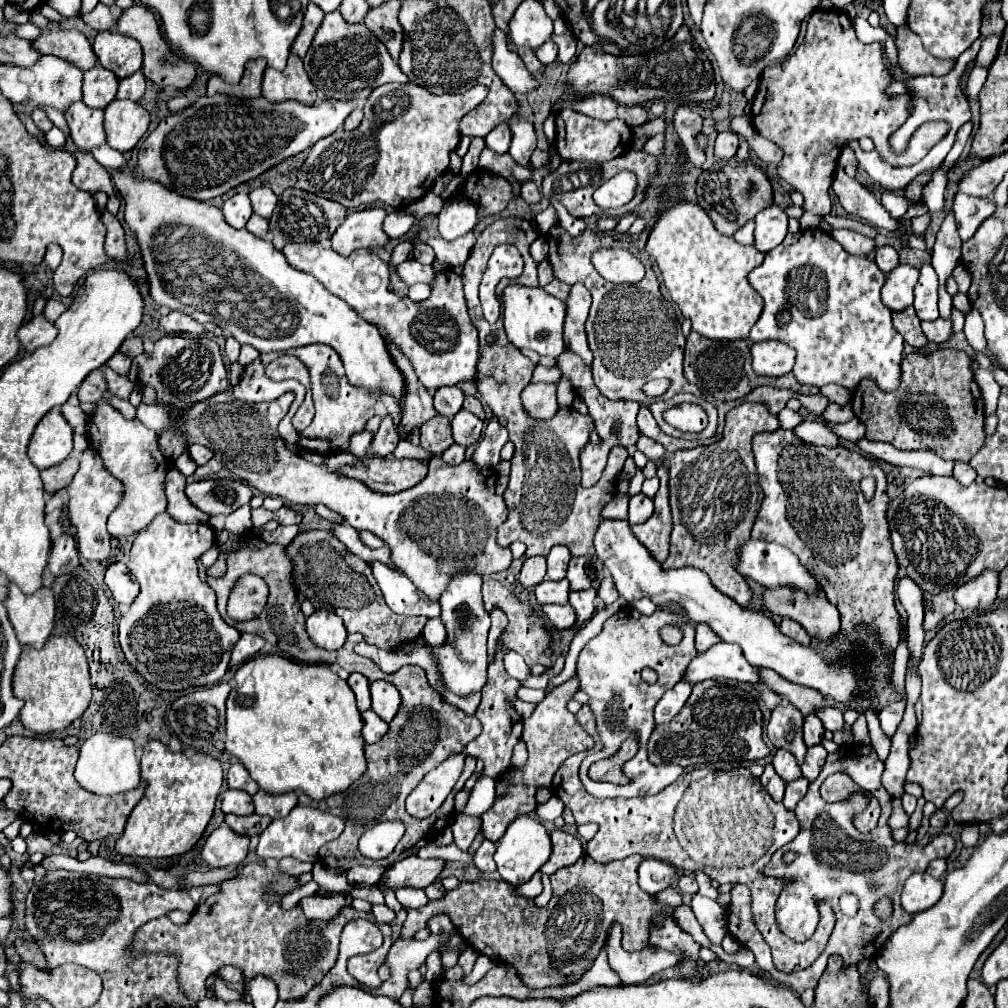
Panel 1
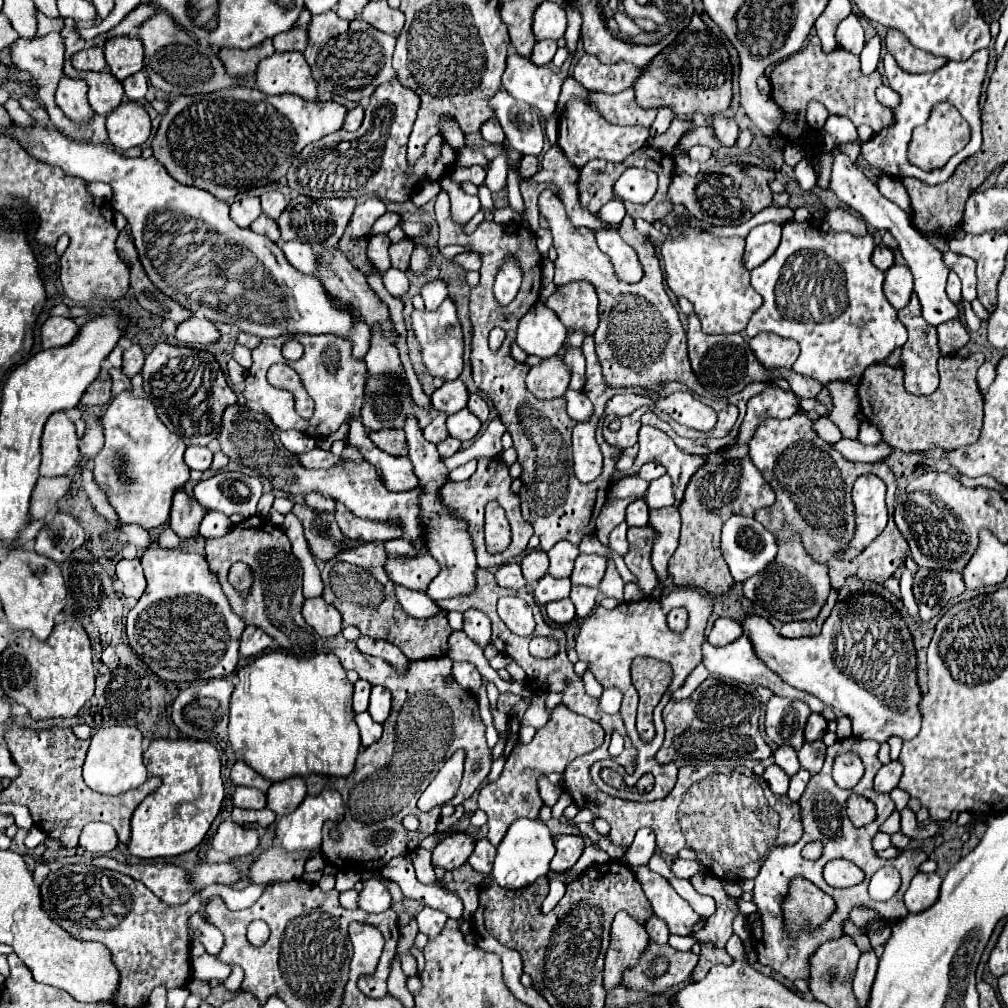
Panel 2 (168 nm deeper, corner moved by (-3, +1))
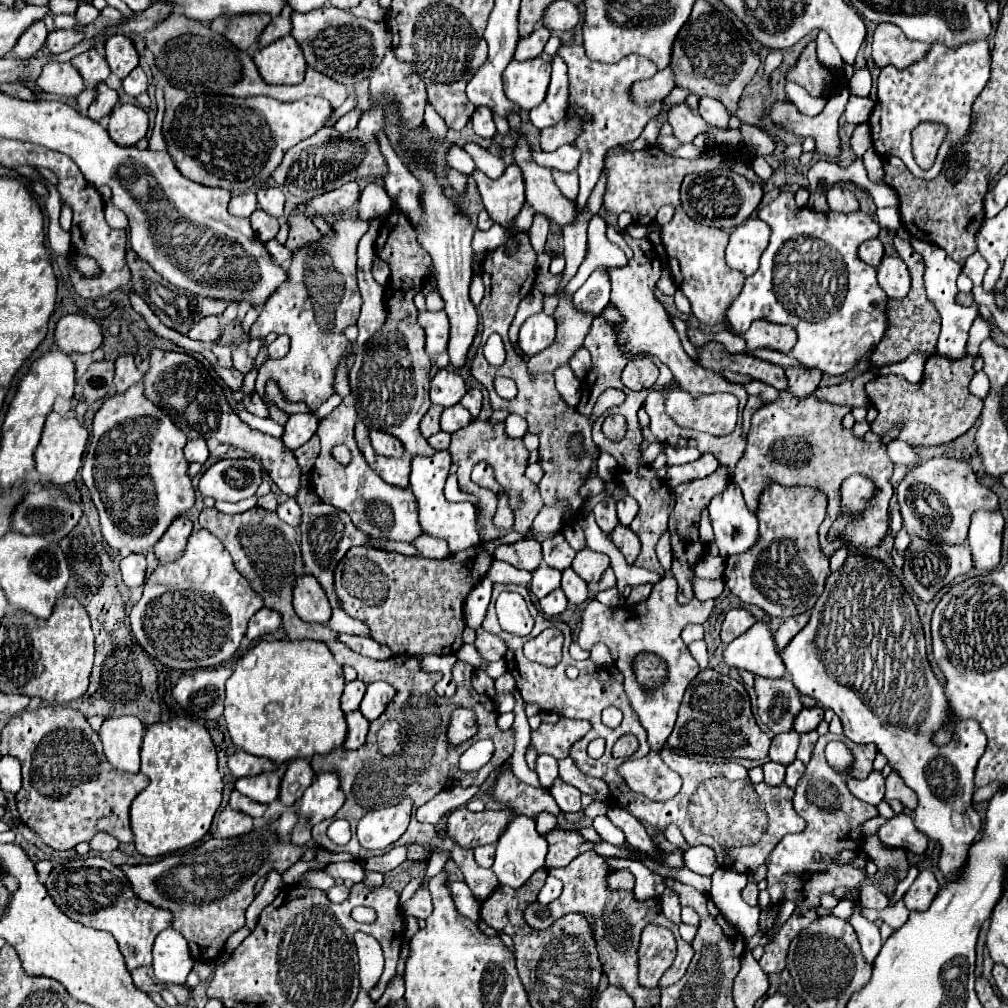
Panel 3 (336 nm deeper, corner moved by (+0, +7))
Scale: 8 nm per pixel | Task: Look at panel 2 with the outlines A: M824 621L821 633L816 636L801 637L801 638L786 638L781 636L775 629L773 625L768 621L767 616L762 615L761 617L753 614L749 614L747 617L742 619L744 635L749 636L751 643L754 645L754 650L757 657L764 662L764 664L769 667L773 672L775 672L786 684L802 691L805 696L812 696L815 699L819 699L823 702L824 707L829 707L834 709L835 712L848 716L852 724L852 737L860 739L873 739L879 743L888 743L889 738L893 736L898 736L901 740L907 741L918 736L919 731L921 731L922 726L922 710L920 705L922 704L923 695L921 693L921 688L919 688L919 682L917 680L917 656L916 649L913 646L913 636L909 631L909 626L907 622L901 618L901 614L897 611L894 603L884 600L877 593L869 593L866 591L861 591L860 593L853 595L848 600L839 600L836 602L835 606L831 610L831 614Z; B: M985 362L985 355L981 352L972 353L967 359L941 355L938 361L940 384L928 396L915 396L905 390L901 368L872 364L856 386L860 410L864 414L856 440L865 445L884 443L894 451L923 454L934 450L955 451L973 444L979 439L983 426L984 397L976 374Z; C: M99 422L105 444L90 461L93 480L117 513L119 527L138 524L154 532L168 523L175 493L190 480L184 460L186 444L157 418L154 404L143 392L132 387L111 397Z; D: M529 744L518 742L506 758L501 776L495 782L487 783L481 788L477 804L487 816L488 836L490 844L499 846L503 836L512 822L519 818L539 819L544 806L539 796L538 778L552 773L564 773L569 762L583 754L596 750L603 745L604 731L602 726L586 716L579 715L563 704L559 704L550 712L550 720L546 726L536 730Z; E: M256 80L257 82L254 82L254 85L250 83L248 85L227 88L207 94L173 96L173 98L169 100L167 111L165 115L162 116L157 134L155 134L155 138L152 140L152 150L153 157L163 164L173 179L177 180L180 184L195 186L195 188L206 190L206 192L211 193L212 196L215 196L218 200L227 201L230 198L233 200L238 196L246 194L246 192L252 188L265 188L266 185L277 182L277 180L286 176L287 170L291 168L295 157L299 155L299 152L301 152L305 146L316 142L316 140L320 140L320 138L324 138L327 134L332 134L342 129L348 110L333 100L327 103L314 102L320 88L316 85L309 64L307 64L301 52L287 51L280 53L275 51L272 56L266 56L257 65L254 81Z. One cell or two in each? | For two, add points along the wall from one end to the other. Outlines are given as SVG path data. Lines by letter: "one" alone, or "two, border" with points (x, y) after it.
A: one
B: two, border (864, 419), (866, 418), (878, 430), (883, 442)
C: one
D: one
E: two, border (253, 85), (265, 93), (273, 95), (291, 93), (313, 101)

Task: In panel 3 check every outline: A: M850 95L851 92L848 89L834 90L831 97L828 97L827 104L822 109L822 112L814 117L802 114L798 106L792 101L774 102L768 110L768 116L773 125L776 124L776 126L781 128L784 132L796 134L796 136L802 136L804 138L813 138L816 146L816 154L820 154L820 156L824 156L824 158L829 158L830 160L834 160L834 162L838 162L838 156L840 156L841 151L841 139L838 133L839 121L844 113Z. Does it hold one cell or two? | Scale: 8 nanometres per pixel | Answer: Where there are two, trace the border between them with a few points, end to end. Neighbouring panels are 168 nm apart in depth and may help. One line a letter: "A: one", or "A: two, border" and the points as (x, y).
A: one

